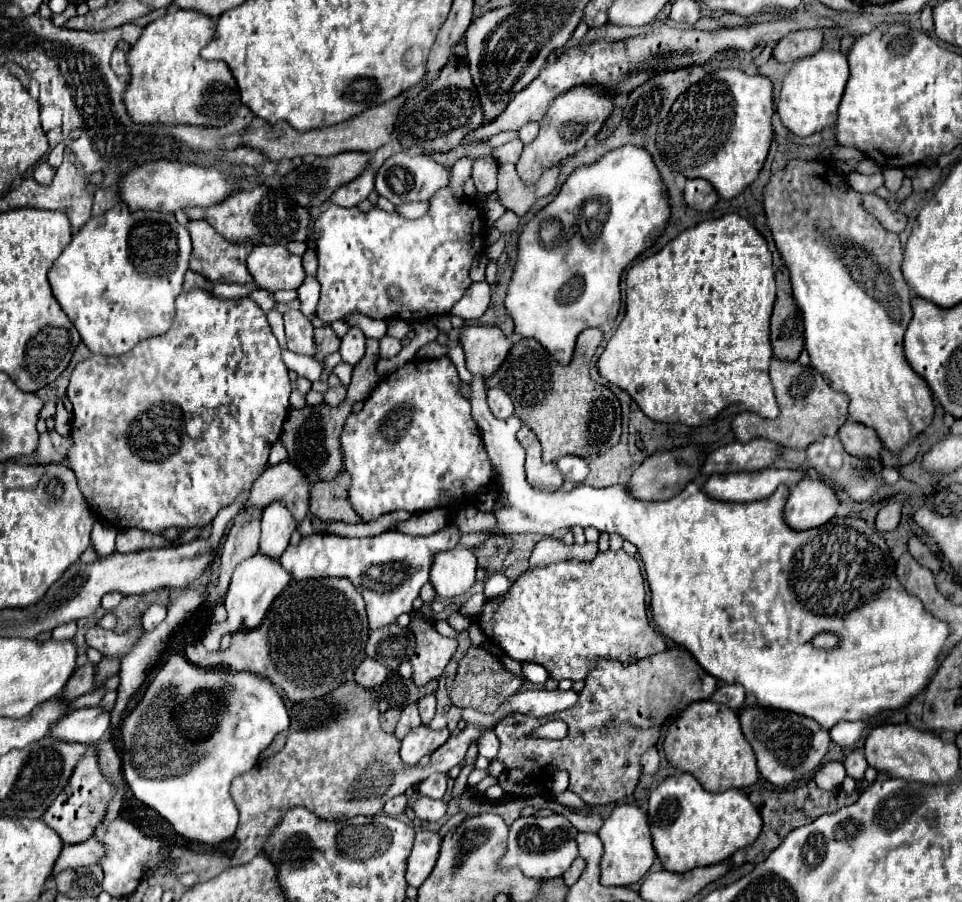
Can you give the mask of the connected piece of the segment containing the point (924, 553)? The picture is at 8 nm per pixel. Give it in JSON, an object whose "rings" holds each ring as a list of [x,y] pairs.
{"rings":[[[910,537],[908,541],[908,553],[922,565],[932,569],[934,573],[940,571],[940,559],[936,555],[932,555],[932,551],[918,539],[918,537]]]}

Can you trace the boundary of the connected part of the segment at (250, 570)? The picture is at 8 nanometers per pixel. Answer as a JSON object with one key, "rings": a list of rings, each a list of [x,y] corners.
{"rings":[[[254,555],[252,559],[244,559],[244,563],[240,563],[236,569],[234,569],[234,575],[232,575],[232,581],[230,581],[230,587],[228,587],[228,593],[224,597],[224,605],[226,605],[226,611],[228,611],[228,619],[226,623],[220,623],[220,625],[210,625],[206,635],[204,635],[204,647],[214,651],[218,649],[220,645],[220,637],[224,633],[236,633],[236,631],[246,631],[246,629],[256,629],[268,607],[272,605],[272,601],[280,595],[280,591],[284,591],[284,587],[288,587],[290,583],[290,573],[284,571],[284,567],[276,561],[276,559],[268,559],[266,555]]]}

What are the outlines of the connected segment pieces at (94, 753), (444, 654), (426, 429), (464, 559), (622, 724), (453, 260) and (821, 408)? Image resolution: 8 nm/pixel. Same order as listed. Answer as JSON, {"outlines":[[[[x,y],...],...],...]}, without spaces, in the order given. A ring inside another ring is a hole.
{"outlines":[[[[86,745],[86,753],[80,757],[78,765],[72,771],[74,775],[66,783],[64,791],[56,797],[52,807],[42,815],[44,823],[52,827],[64,843],[82,843],[94,835],[94,827],[100,825],[108,813],[108,805],[112,803],[118,785],[112,783],[100,769],[98,749],[96,745]]],[[[412,619],[410,629],[416,635],[416,651],[410,657],[412,669],[414,669],[414,683],[418,687],[426,685],[432,679],[438,679],[456,653],[456,639],[440,635],[432,623],[424,619]]],[[[446,357],[410,361],[388,379],[382,379],[364,401],[364,409],[348,417],[340,435],[344,471],[350,475],[348,501],[364,523],[376,521],[380,515],[392,511],[424,513],[446,507],[450,501],[460,505],[472,503],[476,495],[492,483],[496,467],[488,459],[480,431],[470,417],[470,401],[460,395],[458,385],[460,377],[456,367]]],[[[456,545],[450,551],[442,551],[434,557],[430,571],[430,583],[436,589],[438,597],[458,597],[464,595],[476,581],[478,561],[474,553],[462,545]]],[[[680,647],[628,665],[604,661],[586,677],[576,707],[540,719],[530,715],[504,717],[494,727],[500,739],[496,761],[504,763],[506,769],[522,769],[526,775],[532,775],[536,769],[536,777],[544,775],[544,779],[556,771],[568,771],[568,789],[590,805],[622,801],[634,793],[642,775],[640,759],[650,747],[656,747],[668,717],[676,709],[680,713],[690,703],[710,699],[716,689],[718,679],[708,675],[696,659]],[[554,719],[568,721],[568,735],[562,741],[528,737],[532,729]]],[[[448,187],[430,199],[428,213],[416,221],[378,207],[362,213],[358,207],[346,209],[330,203],[314,223],[320,263],[316,279],[322,285],[316,315],[324,323],[354,313],[372,319],[398,317],[414,323],[448,313],[472,283],[468,269],[478,255],[478,247],[484,249],[486,233],[482,211],[468,199],[456,199]],[[388,287],[400,289],[398,301],[388,295]]],[[[772,359],[770,379],[774,385],[780,415],[776,419],[762,419],[754,413],[738,413],[732,421],[732,431],[740,443],[748,443],[760,437],[774,441],[782,447],[806,449],[810,443],[838,433],[838,429],[848,417],[848,397],[838,391],[838,405],[836,405],[836,391],[822,379],[818,371],[814,371],[812,367],[802,367],[800,363]]]]}

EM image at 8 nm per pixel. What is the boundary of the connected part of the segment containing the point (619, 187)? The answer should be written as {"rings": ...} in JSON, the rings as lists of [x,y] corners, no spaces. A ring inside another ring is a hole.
{"rings":[[[624,145],[602,159],[578,167],[562,185],[556,199],[538,211],[520,233],[518,259],[512,281],[504,299],[506,311],[514,321],[514,331],[522,339],[536,339],[558,363],[566,365],[572,359],[576,337],[588,327],[602,327],[614,321],[620,311],[620,275],[622,271],[658,237],[670,217],[670,205],[664,195],[664,183],[652,157],[646,149]],[[546,219],[560,221],[564,239],[558,247],[548,249],[540,243],[540,227]]]}

